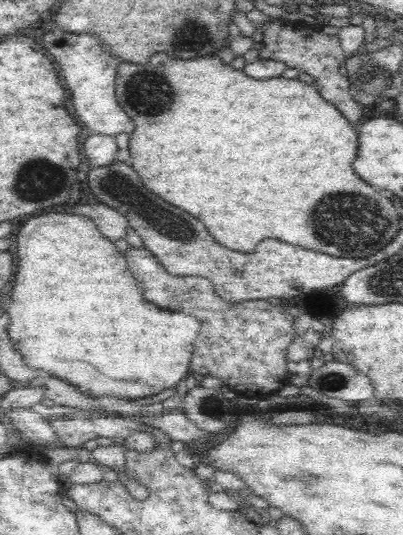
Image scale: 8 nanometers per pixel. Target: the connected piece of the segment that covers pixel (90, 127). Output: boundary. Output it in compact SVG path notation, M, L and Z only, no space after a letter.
M58 28L55 33L43 35L43 45L59 65L61 75L71 91L71 101L77 117L84 123L85 132L115 136L117 133L131 133L135 122L123 111L115 95L116 75L119 59L107 55L99 39L93 35L67 33Z

